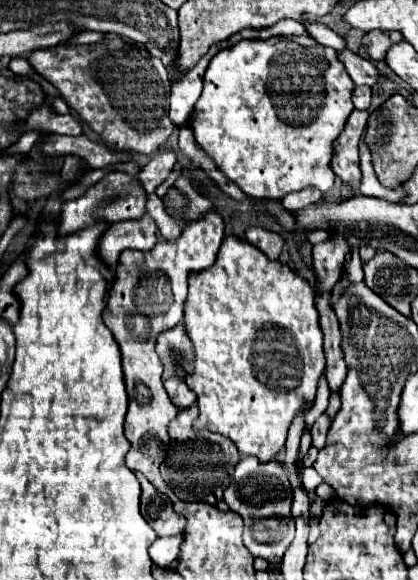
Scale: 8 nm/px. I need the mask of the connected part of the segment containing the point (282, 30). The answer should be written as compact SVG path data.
M281 20L281 22L273 24L271 28L261 28L261 30L241 30L241 32L237 32L237 34L233 34L229 40L225 40L225 42L213 46L213 50L207 54L207 58L199 60L197 66L209 66L209 60L213 58L215 50L233 46L233 44L239 42L239 40L247 40L247 38L261 38L261 40L267 40L267 38L273 38L273 36L293 36L293 34L297 34L297 36L299 36L299 34L307 36L307 30L305 30L305 26L303 26L301 22L297 22L297 20Z

